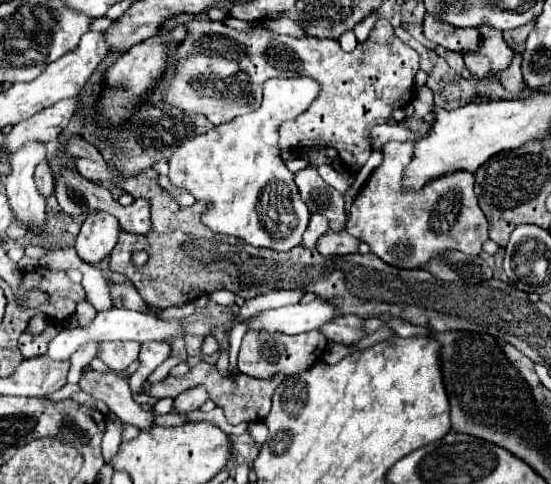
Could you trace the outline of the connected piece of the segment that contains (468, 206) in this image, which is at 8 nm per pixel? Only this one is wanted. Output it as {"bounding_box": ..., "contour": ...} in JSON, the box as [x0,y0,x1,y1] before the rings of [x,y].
{"bounding_box":[346,141,488,269],"contour":[[[390,141],[384,145],[382,165],[372,171],[362,191],[356,195],[346,231],[366,241],[374,255],[394,267],[416,269],[430,257],[446,249],[458,249],[468,255],[480,255],[488,239],[488,219],[482,213],[474,193],[474,173],[452,171],[444,179],[426,183],[420,191],[404,191],[400,179],[412,161],[414,143]]]}

